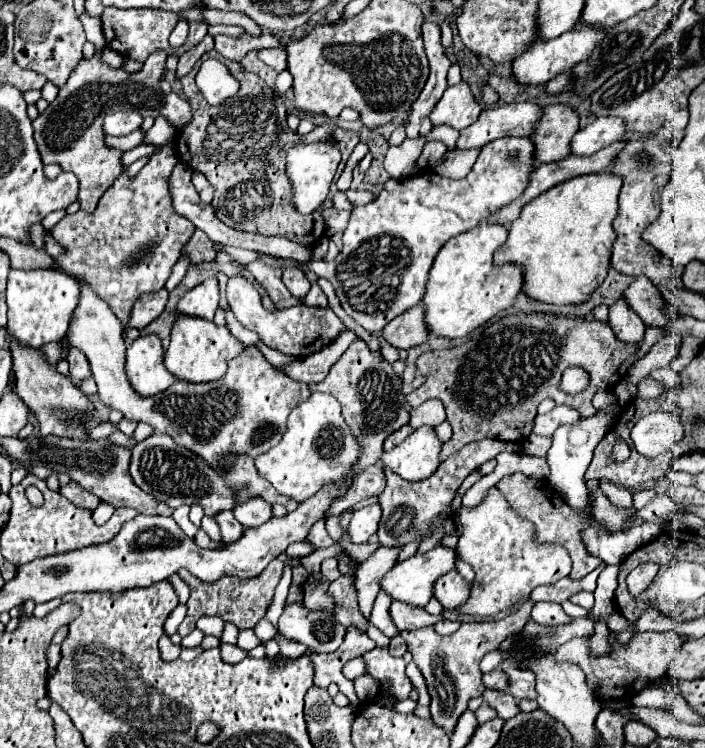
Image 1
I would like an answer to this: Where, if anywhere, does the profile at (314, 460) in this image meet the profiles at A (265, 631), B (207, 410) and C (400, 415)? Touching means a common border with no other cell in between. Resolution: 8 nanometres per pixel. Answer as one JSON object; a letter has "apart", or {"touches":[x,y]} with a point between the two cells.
{"A":"apart","B":{"touches":[286,426]},"C":{"touches":[346,422]}}

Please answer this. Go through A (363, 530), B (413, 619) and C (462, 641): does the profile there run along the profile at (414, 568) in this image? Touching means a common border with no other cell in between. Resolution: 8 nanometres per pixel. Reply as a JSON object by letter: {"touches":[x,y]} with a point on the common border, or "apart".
{"A":"apart","B":{"touches":[408,603]},"C":"apart"}

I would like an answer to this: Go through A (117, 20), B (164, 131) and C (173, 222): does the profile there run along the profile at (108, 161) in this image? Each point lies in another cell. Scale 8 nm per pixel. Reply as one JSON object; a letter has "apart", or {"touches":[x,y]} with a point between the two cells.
{"A":{"touches":[156,51]},"B":{"touches":[168,121]},"C":{"touches":[101,196]}}

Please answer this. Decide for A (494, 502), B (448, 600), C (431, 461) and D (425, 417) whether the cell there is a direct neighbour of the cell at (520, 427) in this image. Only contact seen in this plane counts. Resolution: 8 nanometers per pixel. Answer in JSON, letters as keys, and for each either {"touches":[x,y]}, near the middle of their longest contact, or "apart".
{"A":"apart","B":"apart","C":{"touches":[440,453]},"D":{"touches":[434,398]}}

